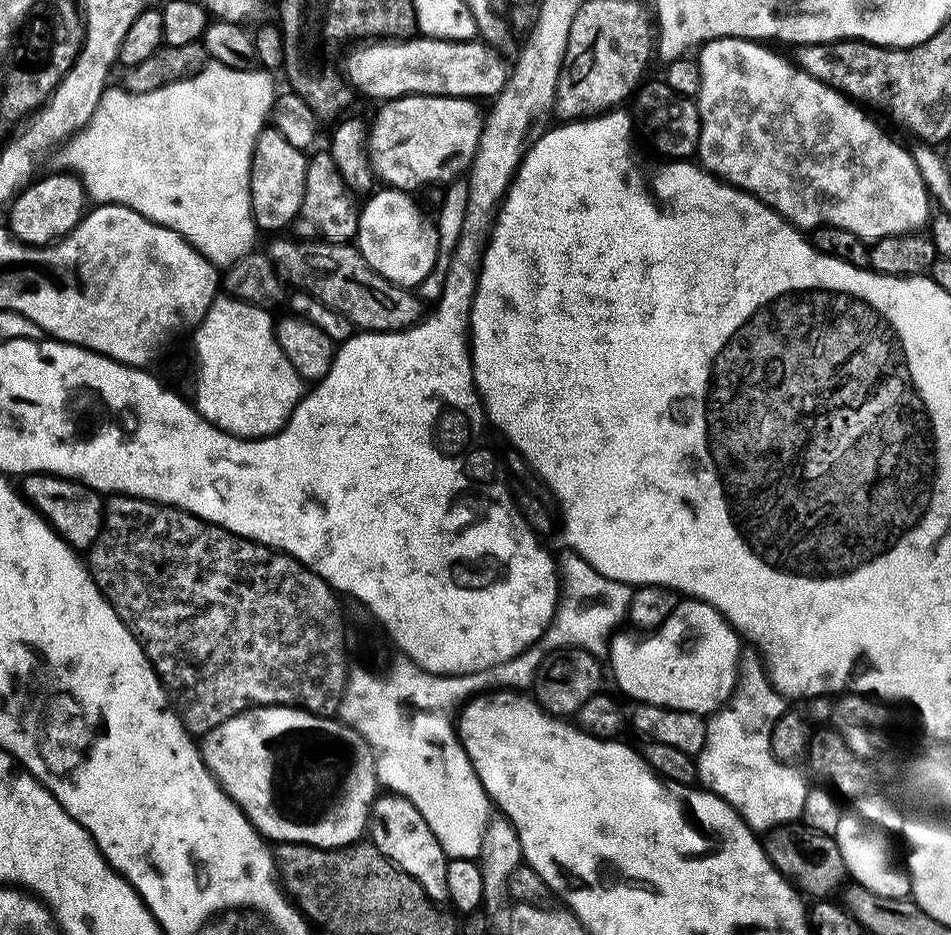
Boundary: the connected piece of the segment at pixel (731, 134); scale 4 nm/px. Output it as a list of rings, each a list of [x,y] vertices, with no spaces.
[[[718,38],[717,40],[710,40],[707,44],[703,45],[698,52],[698,63],[700,66],[700,73],[702,74],[702,82],[700,83],[700,95],[698,97],[698,107],[700,109],[700,146],[698,149],[698,160],[702,165],[705,172],[716,177],[717,180],[731,184],[732,187],[740,189],[742,192],[749,192],[751,196],[755,196],[756,199],[761,200],[763,204],[773,208],[778,215],[783,216],[789,224],[801,229],[801,230],[817,230],[825,226],[829,228],[841,228],[844,231],[850,231],[854,235],[860,237],[865,242],[871,242],[873,240],[881,240],[884,236],[899,236],[905,232],[920,232],[921,229],[929,223],[930,211],[928,212],[928,204],[930,205],[930,197],[928,195],[928,187],[924,185],[924,179],[922,174],[918,170],[918,166],[914,162],[911,151],[906,147],[903,148],[896,140],[891,140],[866,113],[863,112],[859,103],[853,102],[849,97],[845,96],[843,92],[836,91],[828,84],[818,82],[810,74],[806,74],[801,68],[797,68],[795,63],[791,59],[783,60],[776,52],[771,52],[771,47],[765,46],[763,43],[754,40],[739,40],[738,38]]]

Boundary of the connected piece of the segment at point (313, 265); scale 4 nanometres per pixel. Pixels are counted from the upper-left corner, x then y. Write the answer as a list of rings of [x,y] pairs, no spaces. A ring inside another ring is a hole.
[[[276,240],[266,249],[267,255],[276,265],[277,273],[282,274],[296,288],[309,292],[316,300],[321,300],[332,312],[345,316],[357,329],[365,332],[396,332],[400,328],[409,328],[411,324],[421,319],[420,300],[409,289],[398,284],[391,284],[386,278],[379,276],[362,258],[360,249],[355,243],[331,244],[325,240]]]

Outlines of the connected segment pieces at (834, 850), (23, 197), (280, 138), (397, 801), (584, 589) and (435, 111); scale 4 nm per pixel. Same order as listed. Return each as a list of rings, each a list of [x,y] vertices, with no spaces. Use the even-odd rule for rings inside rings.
[[[795,822],[768,830],[762,843],[773,866],[805,897],[832,898],[844,887],[846,869],[835,836],[827,836]]]
[[[41,175],[11,201],[12,209],[8,212],[6,227],[17,240],[33,246],[55,244],[80,223],[80,217],[86,212],[85,189],[75,175],[62,175],[64,176]]]
[[[268,126],[257,139],[252,158],[252,212],[257,229],[276,232],[293,223],[300,215],[309,157],[298,146],[291,145],[279,129]]]
[[[380,794],[372,803],[370,817],[370,843],[382,853],[395,868],[402,871],[422,886],[429,901],[447,901],[446,866],[449,862],[447,853],[430,830],[426,819],[418,812],[404,796],[395,794]],[[372,832],[372,836],[371,836]]]
[[[568,550],[565,553],[563,560],[560,560],[562,587],[557,599],[557,610],[542,642],[552,650],[575,646],[584,648],[597,658],[605,657],[616,624],[627,617],[635,587],[598,574],[576,552]]]
[[[407,95],[400,96],[396,99],[391,99],[381,103],[379,106],[380,113],[376,116],[376,121],[373,119],[370,124],[368,133],[368,160],[372,164],[372,170],[377,181],[385,180],[383,183],[389,188],[403,190],[409,194],[415,193],[415,188],[420,188],[423,184],[441,184],[447,186],[453,181],[459,181],[461,177],[469,171],[472,165],[472,160],[476,152],[479,150],[479,138],[484,130],[485,113],[480,113],[480,108],[475,99],[467,96],[424,96],[424,95]]]

